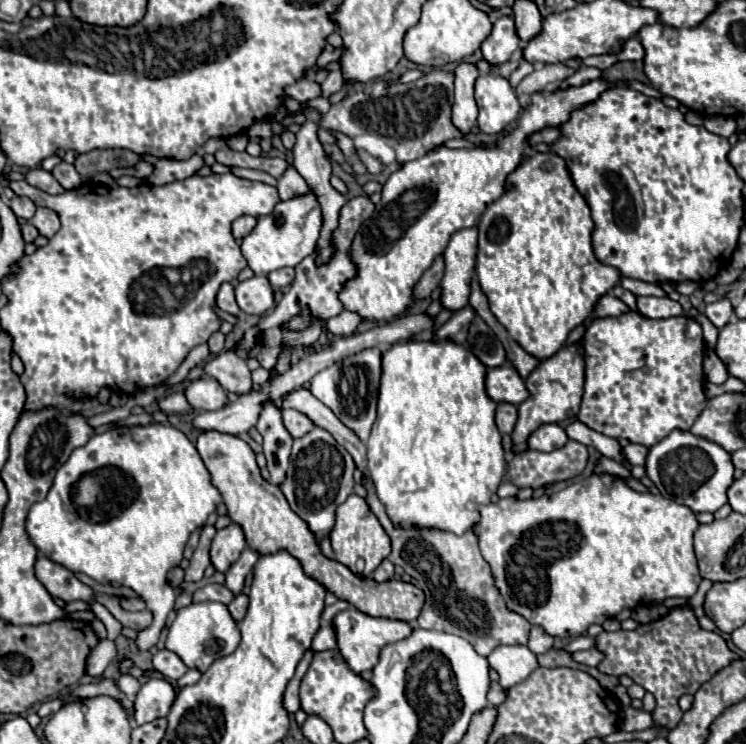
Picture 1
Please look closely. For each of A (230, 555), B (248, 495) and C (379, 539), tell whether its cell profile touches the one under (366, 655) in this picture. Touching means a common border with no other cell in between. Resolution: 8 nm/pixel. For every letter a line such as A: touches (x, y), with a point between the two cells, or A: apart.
A: apart
B: touches (381, 616)
C: apart

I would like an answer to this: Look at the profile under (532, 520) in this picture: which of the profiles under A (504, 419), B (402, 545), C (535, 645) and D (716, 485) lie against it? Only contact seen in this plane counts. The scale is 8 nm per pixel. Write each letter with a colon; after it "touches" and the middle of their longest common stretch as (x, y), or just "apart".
A: apart
B: touches (495, 583)
C: touches (545, 630)
D: touches (678, 502)

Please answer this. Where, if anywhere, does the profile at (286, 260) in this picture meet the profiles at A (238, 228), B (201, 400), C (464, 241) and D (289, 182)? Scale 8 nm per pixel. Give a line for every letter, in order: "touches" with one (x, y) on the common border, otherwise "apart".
A: touches (251, 229)
B: apart
C: apart
D: touches (295, 197)

